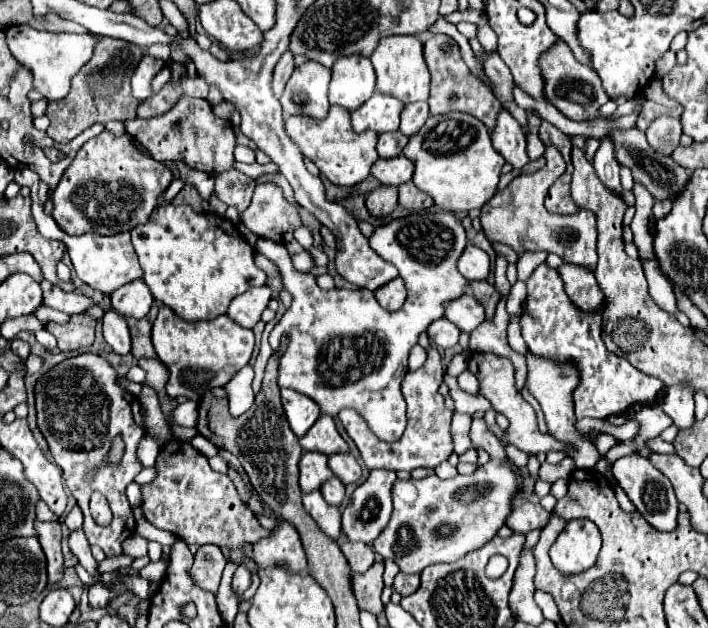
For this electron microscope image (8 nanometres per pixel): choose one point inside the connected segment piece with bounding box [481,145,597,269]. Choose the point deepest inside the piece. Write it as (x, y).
(514, 217)

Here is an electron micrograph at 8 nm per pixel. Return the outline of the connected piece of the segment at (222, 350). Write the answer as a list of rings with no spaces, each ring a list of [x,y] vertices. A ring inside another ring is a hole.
[[[165,305],[159,307],[159,315],[153,321],[151,337],[157,357],[169,369],[167,393],[171,397],[183,395],[193,401],[199,401],[199,397],[203,397],[203,393],[207,393],[209,389],[225,385],[241,367],[245,367],[255,345],[253,331],[237,325],[227,315],[219,315],[211,321],[189,323],[177,317],[173,309]]]

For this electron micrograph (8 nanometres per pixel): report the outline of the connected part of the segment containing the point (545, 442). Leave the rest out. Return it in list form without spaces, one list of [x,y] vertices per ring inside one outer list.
[[[473,353],[469,363],[475,363],[477,369],[473,371],[475,377],[479,379],[481,385],[481,395],[487,397],[493,405],[493,409],[497,413],[503,413],[509,419],[509,429],[507,429],[507,439],[503,443],[513,443],[515,447],[523,449],[525,453],[541,453],[545,449],[563,449],[563,445],[559,445],[559,441],[555,441],[549,435],[543,435],[537,429],[537,419],[535,419],[535,411],[533,407],[521,397],[521,393],[517,393],[515,389],[515,377],[513,377],[513,365],[509,359],[499,357],[495,353]]]

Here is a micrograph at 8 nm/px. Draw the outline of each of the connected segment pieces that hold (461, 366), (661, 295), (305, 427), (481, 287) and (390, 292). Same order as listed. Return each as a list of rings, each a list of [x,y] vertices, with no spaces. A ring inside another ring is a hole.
[[[463,349],[461,353],[455,353],[453,359],[451,359],[449,365],[447,365],[447,373],[453,375],[453,377],[459,377],[461,371],[467,369],[467,357],[469,357],[469,353],[467,353],[465,349]]]
[[[651,257],[649,261],[643,263],[643,271],[645,271],[645,277],[647,277],[647,281],[649,281],[649,293],[651,293],[651,297],[655,299],[655,303],[657,303],[661,309],[669,311],[671,315],[675,315],[683,325],[689,325],[689,317],[679,309],[677,297],[675,297],[675,293],[673,293],[673,287],[671,287],[671,283],[663,277],[663,273],[659,271],[655,257]]]
[[[281,389],[281,403],[285,409],[287,421],[297,437],[303,437],[321,415],[319,405],[315,401],[311,401],[309,397],[293,389]]]
[[[471,281],[469,285],[471,285],[471,289],[473,289],[475,299],[485,307],[487,319],[493,319],[493,315],[495,315],[495,305],[499,303],[499,293],[497,293],[497,289],[495,289],[491,283],[487,283],[487,281]]]
[[[397,277],[393,281],[389,281],[387,285],[379,287],[375,291],[375,297],[379,301],[379,305],[387,311],[397,311],[403,303],[405,303],[405,297],[407,297],[407,291],[405,291],[405,285],[403,285],[403,279]]]

